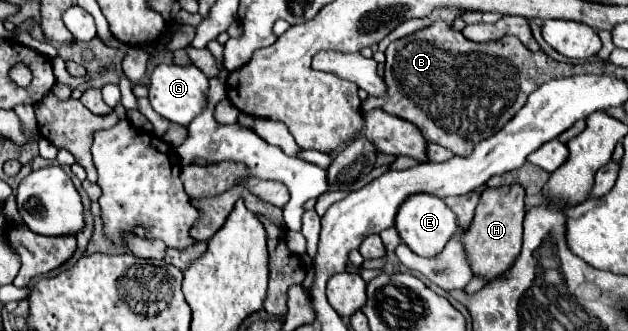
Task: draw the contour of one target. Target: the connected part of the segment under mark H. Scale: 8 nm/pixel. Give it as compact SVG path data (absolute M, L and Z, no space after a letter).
M521 185L487 187L475 209L475 217L465 237L465 249L469 251L471 267L475 275L483 275L489 281L509 269L521 251L525 217L525 189Z

